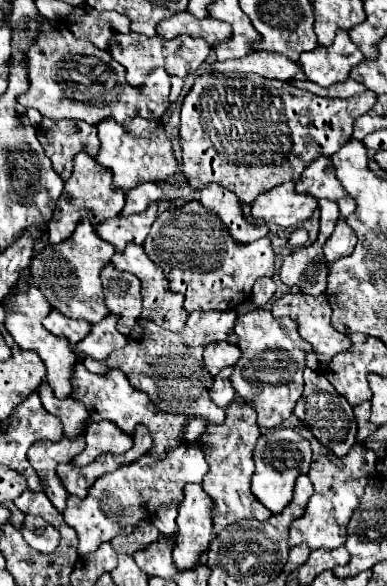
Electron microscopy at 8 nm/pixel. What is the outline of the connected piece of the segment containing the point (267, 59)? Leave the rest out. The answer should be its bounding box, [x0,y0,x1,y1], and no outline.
[212,51,296,81]

